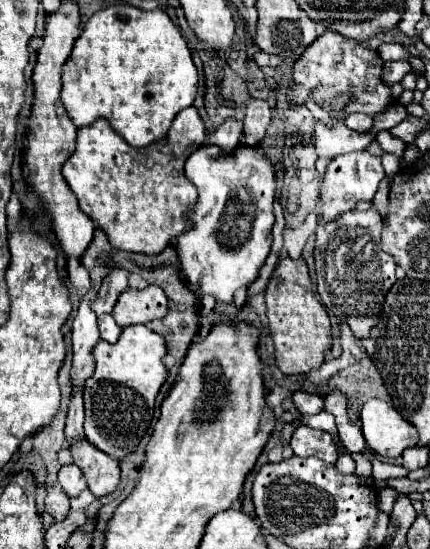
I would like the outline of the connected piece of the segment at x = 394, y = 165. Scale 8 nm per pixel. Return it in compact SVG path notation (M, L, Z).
M384 153L382 155L382 165L384 165L384 171L388 177L396 175L396 171L400 171L400 157L392 155L392 153Z

